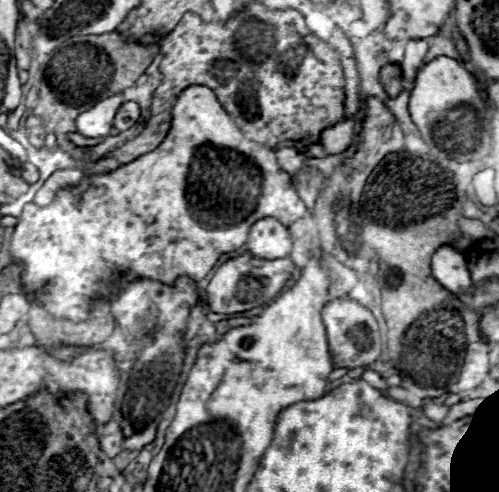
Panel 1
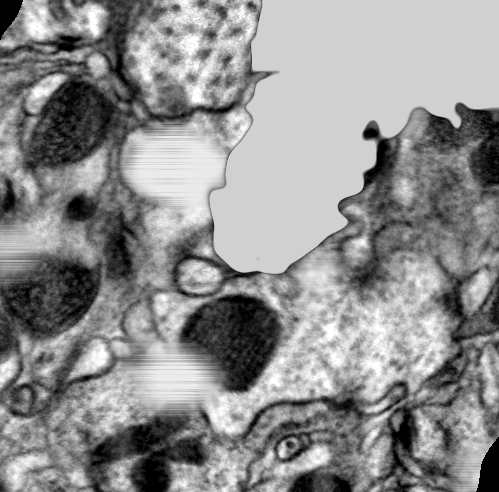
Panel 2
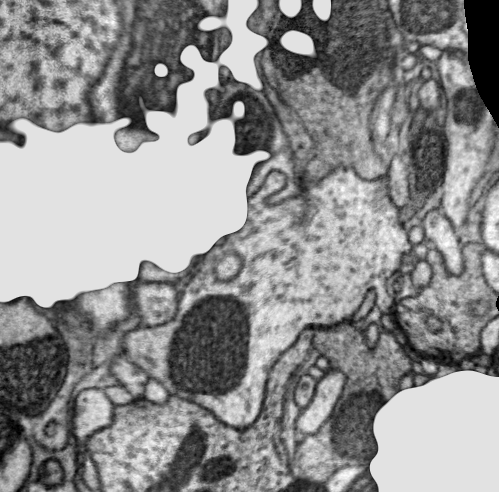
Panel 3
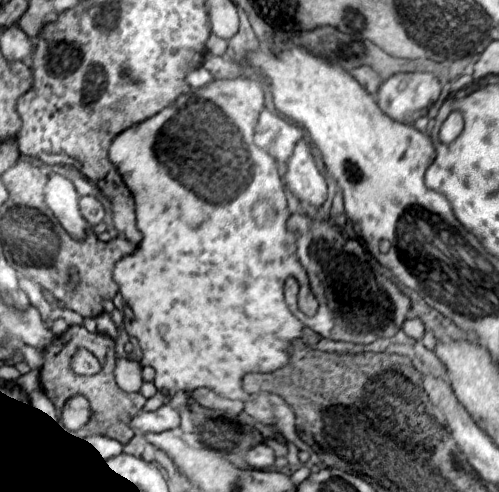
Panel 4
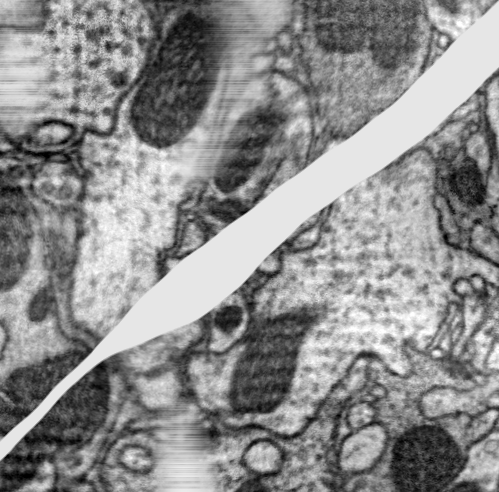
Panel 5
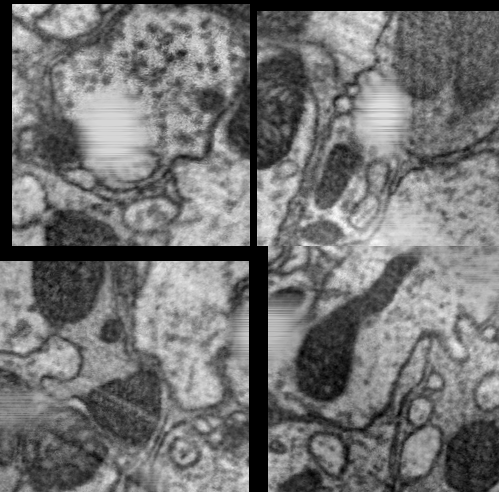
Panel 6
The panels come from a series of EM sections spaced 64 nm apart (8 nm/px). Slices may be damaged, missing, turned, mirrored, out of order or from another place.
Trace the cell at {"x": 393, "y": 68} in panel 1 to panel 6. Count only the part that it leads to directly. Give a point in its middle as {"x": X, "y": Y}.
{"x": 137, "y": 490}

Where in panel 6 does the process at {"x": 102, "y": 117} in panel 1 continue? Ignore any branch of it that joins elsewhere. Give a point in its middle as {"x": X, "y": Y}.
{"x": 418, "y": 456}

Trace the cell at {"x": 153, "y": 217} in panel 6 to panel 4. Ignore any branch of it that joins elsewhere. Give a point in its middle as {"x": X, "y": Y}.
{"x": 408, "y": 96}

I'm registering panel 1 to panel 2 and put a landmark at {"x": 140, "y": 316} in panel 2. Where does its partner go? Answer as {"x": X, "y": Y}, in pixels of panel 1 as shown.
{"x": 309, "y": 186}

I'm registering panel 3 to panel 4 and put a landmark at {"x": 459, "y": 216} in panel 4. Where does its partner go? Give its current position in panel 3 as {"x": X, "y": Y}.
{"x": 98, "y": 72}

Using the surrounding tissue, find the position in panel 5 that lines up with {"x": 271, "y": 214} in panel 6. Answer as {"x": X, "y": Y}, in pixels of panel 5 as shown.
{"x": 168, "y": 194}

